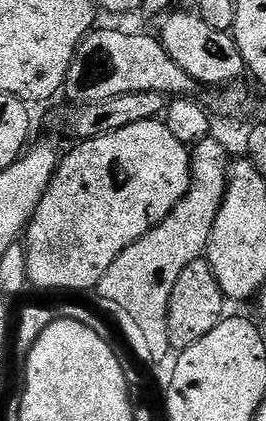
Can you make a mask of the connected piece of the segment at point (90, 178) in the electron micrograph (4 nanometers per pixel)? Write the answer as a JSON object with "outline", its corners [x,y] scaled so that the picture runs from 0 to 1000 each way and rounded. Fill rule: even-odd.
{"outline":[[[598,283],[500,292],[500,302],[455,302],[455,311],[425,311],[410,321],[338,325],[331,335],[297,335],[286,347],[286,354],[267,354],[256,363],[233,366],[226,387],[207,399],[199,425],[94,546],[102,663],[120,679],[135,677],[147,686],[353,689],[372,675],[380,653],[395,653],[395,644],[410,644],[410,634],[425,634],[425,615],[440,615],[440,606],[455,606],[455,596],[470,596],[489,582],[515,577],[515,568],[541,563],[571,539],[602,534],[635,511],[635,501],[650,501],[650,492],[665,492],[665,482],[703,461],[718,432],[718,368],[707,347],[688,344],[680,330],[662,330],[650,311],[635,311],[624,292]]]}

